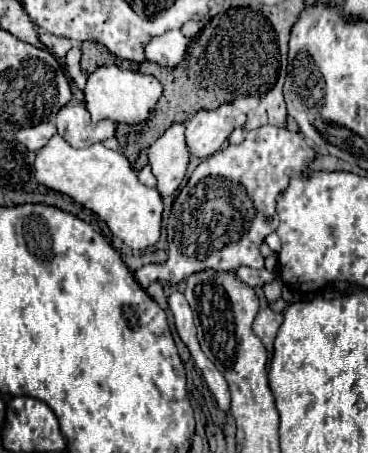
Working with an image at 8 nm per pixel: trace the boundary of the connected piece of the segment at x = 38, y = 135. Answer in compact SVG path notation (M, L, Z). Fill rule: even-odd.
M41 121L35 127L27 127L27 129L19 129L17 131L17 141L23 143L27 149L31 151L39 151L41 147L47 145L47 141L57 133L55 125L51 121Z

